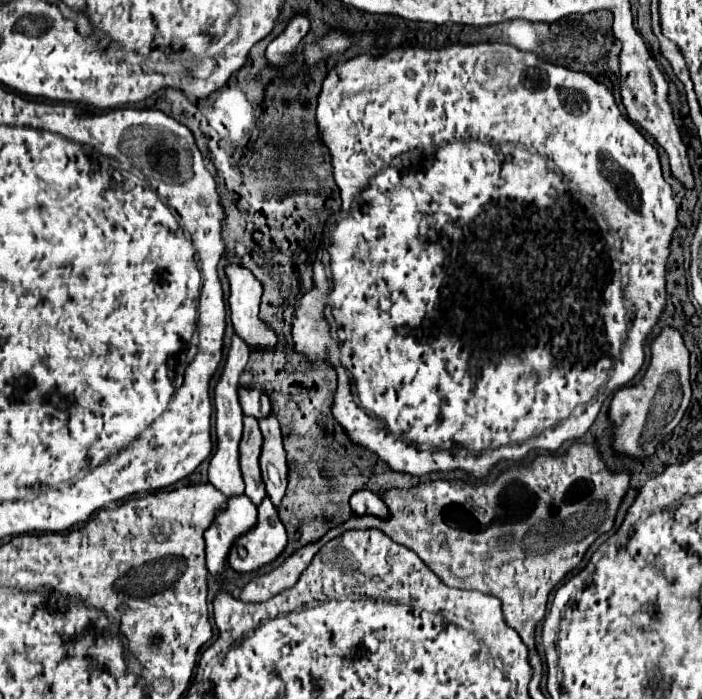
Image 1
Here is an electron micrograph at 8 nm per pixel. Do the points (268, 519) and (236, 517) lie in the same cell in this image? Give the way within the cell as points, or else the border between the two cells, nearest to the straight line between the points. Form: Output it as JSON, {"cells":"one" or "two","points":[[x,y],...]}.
{"cells":"two","points":[[229,567],[228,556],[230,555],[230,550],[234,548],[236,540],[239,537],[245,535],[245,533],[248,533],[257,524],[258,506]]}

